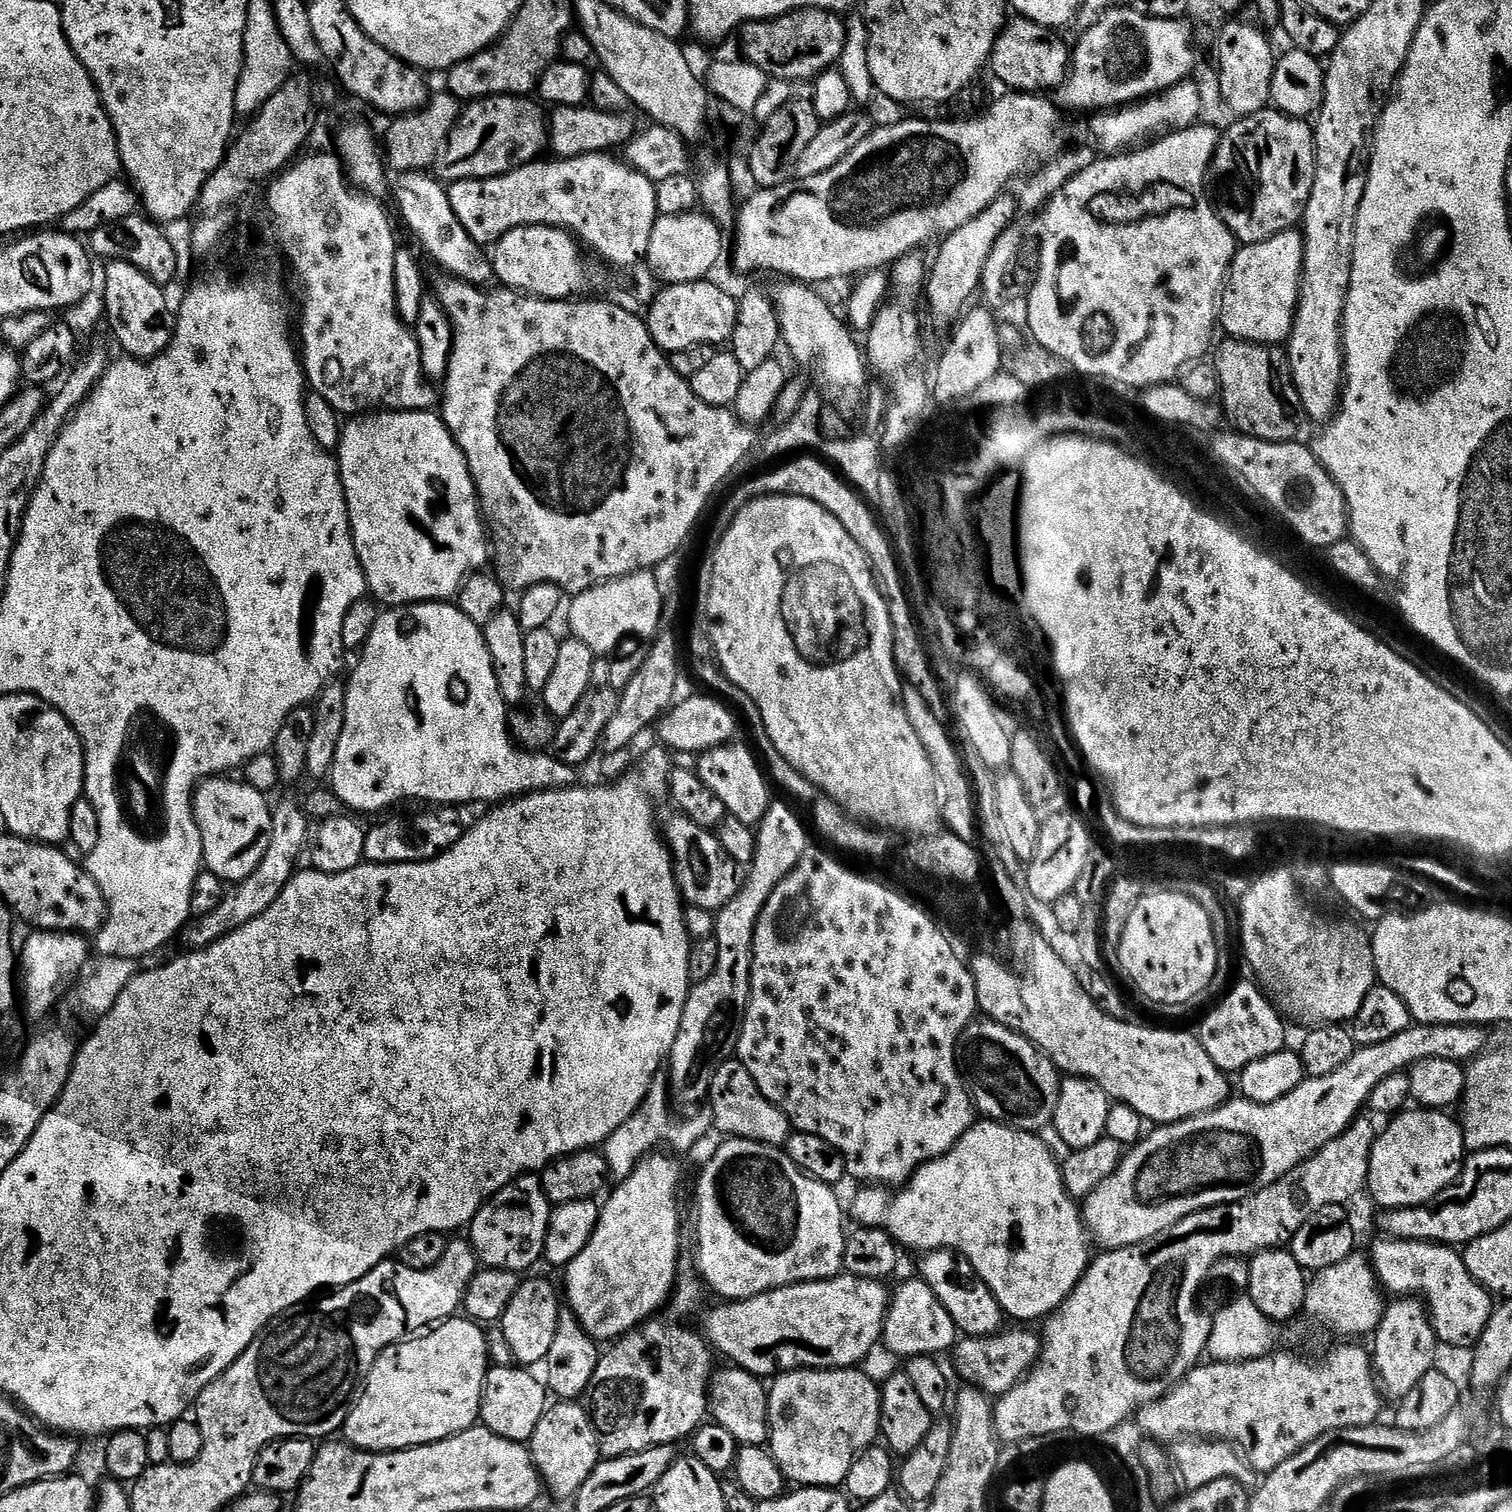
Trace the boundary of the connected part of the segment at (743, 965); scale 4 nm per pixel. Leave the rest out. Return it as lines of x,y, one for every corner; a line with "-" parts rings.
782,802
769,803
756,829
755,856
741,881
738,894
715,915
713,937
718,942
718,966
706,982
691,985
682,1014
682,1026
672,1054
666,1061
668,1090
677,1105
703,1101
714,1082
718,1066
736,1056
752,989
752,955
757,920
771,894
793,869
799,867
810,846
803,824

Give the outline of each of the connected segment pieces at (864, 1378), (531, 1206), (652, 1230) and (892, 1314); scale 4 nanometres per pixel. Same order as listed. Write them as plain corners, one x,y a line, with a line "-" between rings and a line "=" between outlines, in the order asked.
859,1367
854,1368
810,1368
798,1372
786,1372
777,1375
771,1381
768,1388
768,1443
771,1456
776,1460
777,1466
788,1482
796,1486
805,1488
835,1488
839,1489
844,1483
846,1474
850,1474
850,1466
858,1458
860,1452
865,1452
867,1448
873,1447
880,1436
880,1389
879,1383
875,1384
866,1373
860,1372
=
525,1174
511,1180
506,1188
497,1192
478,1210
470,1225
470,1243
476,1259
484,1268
510,1270
524,1274
527,1268
541,1263
546,1246
546,1230
554,1205
546,1198
536,1174
=
668,1154
645,1156
625,1180
615,1185
612,1197
603,1201
594,1238
586,1242
586,1250
582,1250
582,1254
578,1254
563,1273
562,1292
567,1307
597,1342
619,1340
633,1328
639,1328
644,1321
653,1319
659,1313
656,1311
660,1307
661,1311
669,1303
678,1279
676,1263
680,1260
680,1204
676,1201
680,1168
671,1159
675,1160
=
919,1278
908,1280
900,1289
891,1293
888,1302
888,1313
884,1319
884,1334
882,1337
883,1347
888,1347
890,1351
901,1358
909,1358
913,1356
930,1356
939,1357
939,1352
944,1352
953,1347
957,1343
958,1333
954,1322
950,1318
950,1314
946,1314
946,1306
942,1306
942,1302
938,1302
938,1298
934,1294
934,1290
930,1290
930,1286
926,1286
926,1282

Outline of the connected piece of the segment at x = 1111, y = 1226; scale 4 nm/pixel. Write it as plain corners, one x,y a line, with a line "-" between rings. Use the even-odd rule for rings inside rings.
1413,1023
1411,1028
1402,1030
1402,1034
1394,1034
1394,1038
1378,1042
1378,1046
1357,1047
1356,1053
1345,1064
1338,1066
1334,1074
1308,1076
1297,1088
1290,1090
1286,1098
1278,1098
1278,1102
1259,1104
1253,1100
1232,1098
1206,1114
1191,1116
1177,1124
1153,1127
1140,1143
1131,1145
1121,1155
1114,1174
1110,1174
1098,1190
1083,1200
1084,1226
1091,1239
1101,1244
1101,1249
1111,1250
1146,1242
1195,1212
1219,1204
1239,1204
1258,1190
1290,1174
1290,1170
1294,1170
1303,1160
1309,1160
1326,1141
1342,1135
1361,1115
1370,1098
1370,1090
1374,1090
1382,1078
1405,1071
1426,1058
1446,1058
1446,1062
1455,1064
1473,1060
1485,1051
1489,1043
1484,1032
1487,1031
1478,1024

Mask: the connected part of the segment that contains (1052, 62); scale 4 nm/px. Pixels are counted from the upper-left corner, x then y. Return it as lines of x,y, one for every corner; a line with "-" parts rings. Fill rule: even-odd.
1013,15
996,36
990,72
992,68
993,74
1005,84
1005,89
1033,94
1051,93
1068,76
1070,67
1070,44
1060,35
1059,31
1028,20
1025,16

